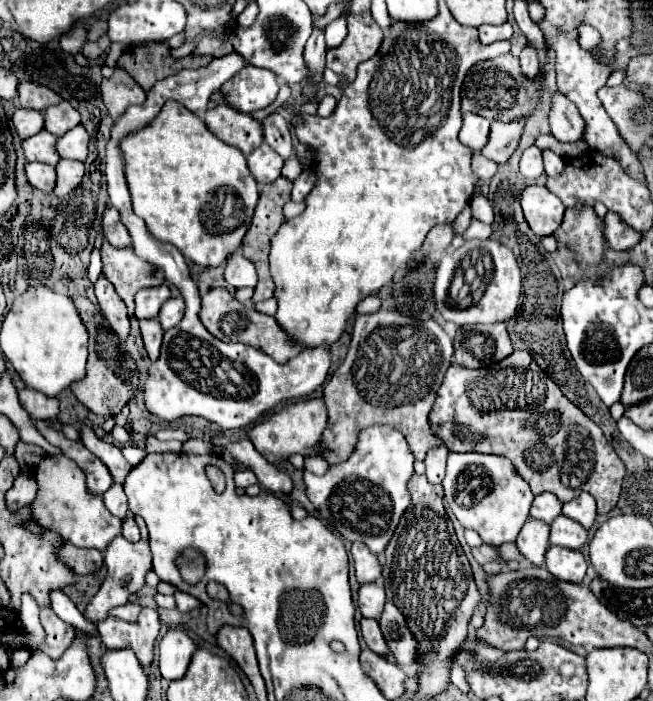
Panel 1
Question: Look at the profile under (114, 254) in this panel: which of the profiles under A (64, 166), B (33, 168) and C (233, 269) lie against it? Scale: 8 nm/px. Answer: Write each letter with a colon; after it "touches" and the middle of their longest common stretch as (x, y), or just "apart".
A: apart
B: apart
C: apart

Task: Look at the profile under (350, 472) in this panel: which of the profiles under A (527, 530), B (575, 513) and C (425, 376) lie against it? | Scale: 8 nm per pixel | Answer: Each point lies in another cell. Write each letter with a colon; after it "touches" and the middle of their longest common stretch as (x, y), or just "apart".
A: apart
B: apart
C: touches (374, 425)

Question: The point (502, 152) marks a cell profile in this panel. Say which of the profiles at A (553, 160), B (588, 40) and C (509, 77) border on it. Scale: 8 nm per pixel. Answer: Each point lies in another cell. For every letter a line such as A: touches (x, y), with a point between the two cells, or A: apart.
A: apart
B: apart
C: touches (508, 121)

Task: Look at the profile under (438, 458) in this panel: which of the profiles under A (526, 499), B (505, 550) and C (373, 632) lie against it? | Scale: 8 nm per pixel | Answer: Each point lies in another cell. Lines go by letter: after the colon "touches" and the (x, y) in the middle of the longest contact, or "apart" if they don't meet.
A: touches (446, 466)
B: apart
C: apart

